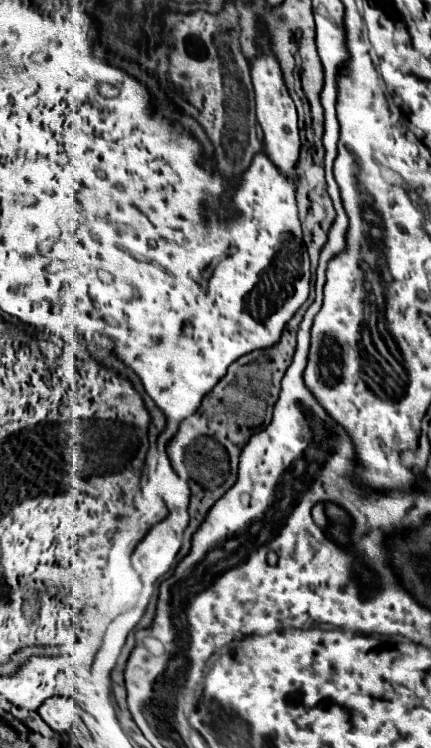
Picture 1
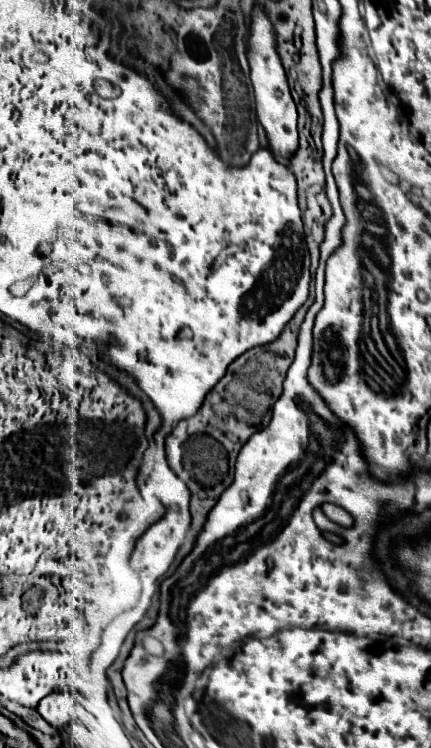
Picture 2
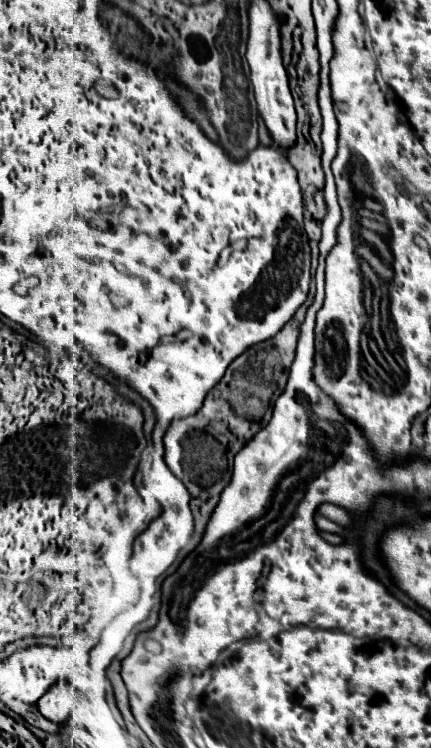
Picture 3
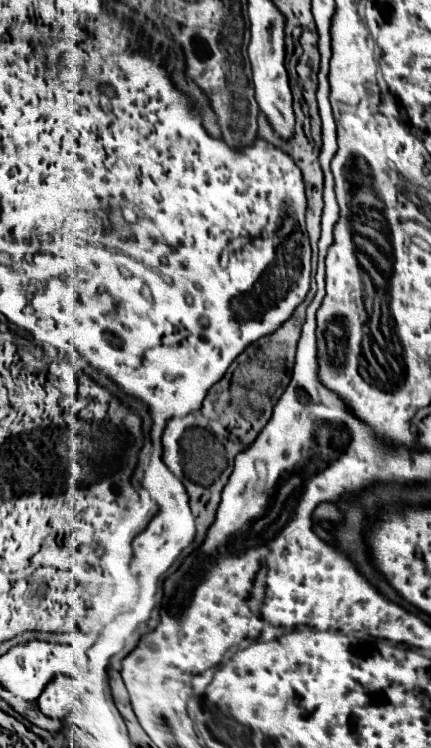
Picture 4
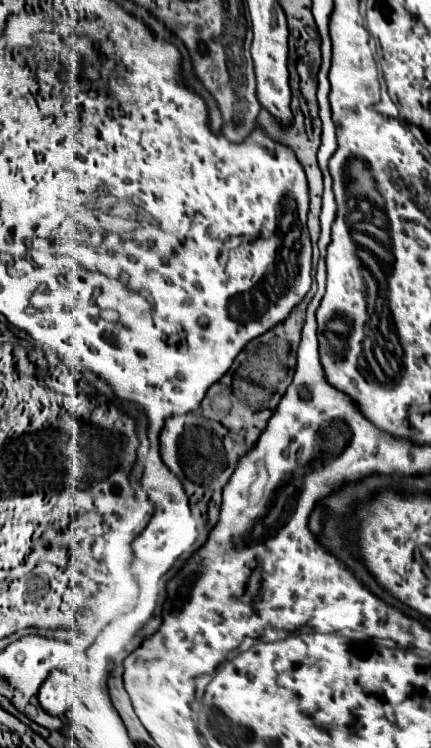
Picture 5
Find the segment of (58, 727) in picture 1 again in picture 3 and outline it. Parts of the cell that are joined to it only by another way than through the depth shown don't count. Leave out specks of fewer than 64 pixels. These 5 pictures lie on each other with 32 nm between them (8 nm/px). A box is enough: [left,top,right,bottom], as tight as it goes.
[38,680,74,724]

